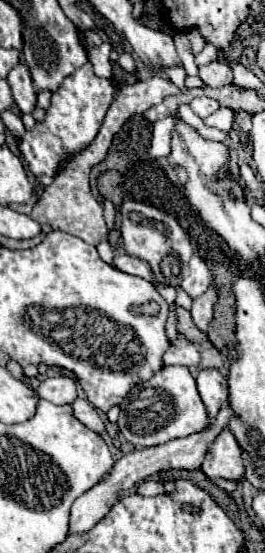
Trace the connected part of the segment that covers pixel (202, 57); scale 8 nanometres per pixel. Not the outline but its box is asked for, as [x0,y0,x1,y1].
[195,43,218,66]

